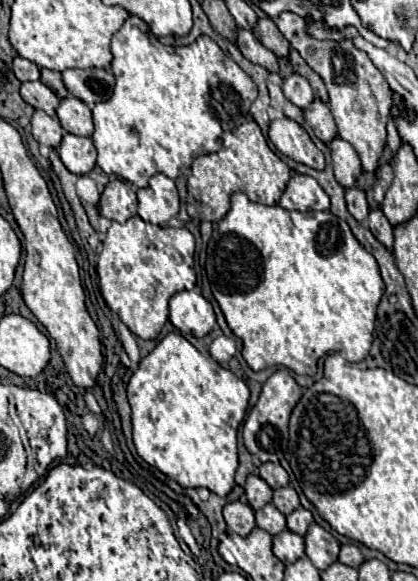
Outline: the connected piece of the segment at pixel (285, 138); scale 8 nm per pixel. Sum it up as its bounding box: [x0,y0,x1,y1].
[269,119,325,171]

